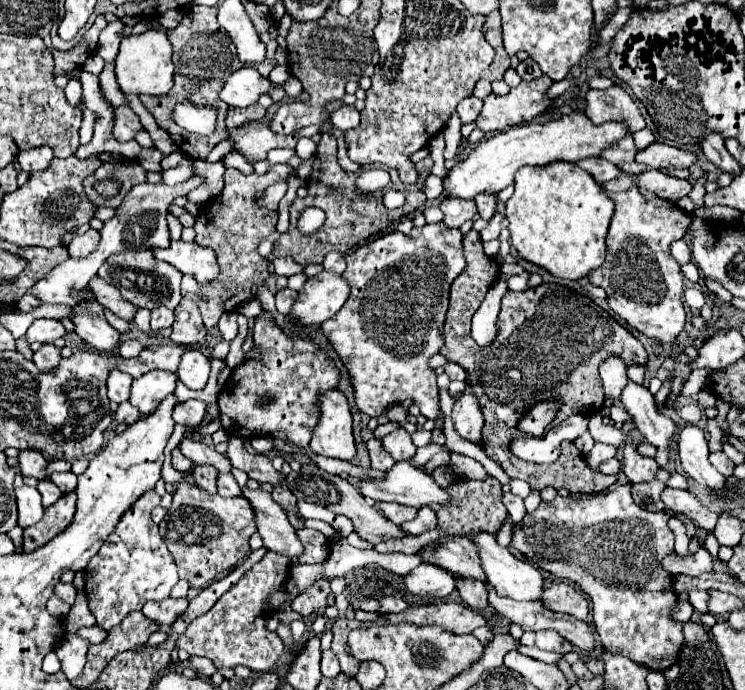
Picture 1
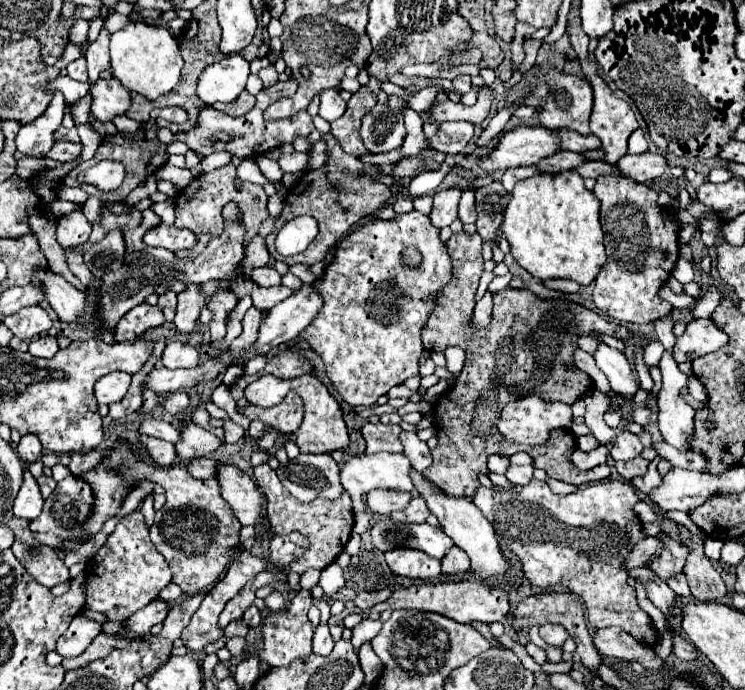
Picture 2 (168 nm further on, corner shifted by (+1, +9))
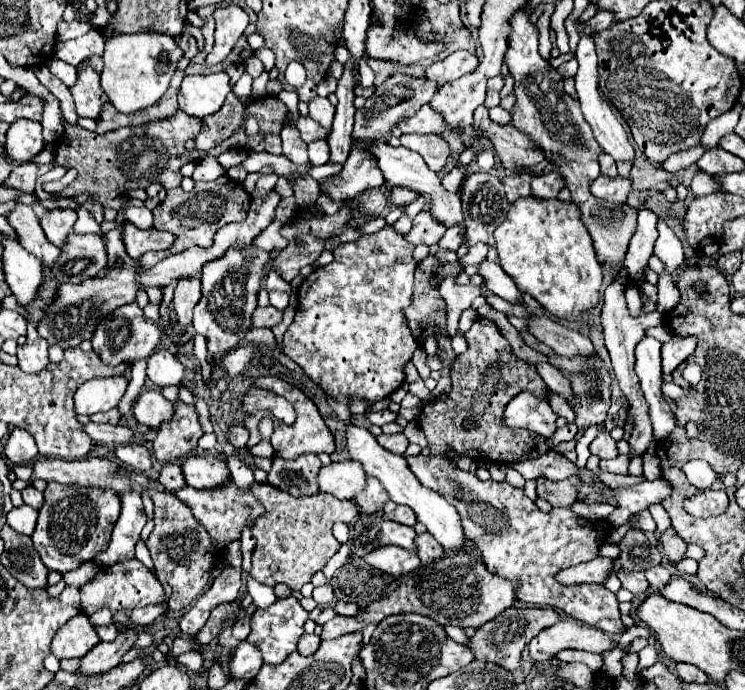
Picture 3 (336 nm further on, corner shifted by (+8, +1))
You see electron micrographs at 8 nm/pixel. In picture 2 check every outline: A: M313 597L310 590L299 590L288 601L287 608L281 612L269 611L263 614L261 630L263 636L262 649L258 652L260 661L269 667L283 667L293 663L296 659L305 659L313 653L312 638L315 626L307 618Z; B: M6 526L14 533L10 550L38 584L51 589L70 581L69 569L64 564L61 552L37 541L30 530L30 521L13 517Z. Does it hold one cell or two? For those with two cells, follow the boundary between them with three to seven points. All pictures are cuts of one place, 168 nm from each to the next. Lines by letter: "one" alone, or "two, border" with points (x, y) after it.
A: one
B: one

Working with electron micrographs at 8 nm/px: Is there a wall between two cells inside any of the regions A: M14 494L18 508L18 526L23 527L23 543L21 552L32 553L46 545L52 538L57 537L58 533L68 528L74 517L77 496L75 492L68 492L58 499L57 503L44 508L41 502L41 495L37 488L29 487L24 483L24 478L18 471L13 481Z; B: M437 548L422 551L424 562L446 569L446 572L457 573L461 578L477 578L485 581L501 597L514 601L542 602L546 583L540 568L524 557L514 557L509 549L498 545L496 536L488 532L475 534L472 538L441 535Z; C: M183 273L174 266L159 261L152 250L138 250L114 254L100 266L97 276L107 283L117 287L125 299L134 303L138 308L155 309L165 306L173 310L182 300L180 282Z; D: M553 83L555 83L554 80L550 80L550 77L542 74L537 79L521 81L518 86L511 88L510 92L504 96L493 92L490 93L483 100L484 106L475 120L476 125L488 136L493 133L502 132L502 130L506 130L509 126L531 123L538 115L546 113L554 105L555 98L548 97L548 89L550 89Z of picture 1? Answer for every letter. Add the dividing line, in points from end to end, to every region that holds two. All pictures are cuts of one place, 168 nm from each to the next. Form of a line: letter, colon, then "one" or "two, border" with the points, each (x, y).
A: two, border (45, 508), (40, 520), (23, 528)
B: two, border (471, 538), (477, 548), (481, 569), (486, 575), (487, 581)
C: one
D: one

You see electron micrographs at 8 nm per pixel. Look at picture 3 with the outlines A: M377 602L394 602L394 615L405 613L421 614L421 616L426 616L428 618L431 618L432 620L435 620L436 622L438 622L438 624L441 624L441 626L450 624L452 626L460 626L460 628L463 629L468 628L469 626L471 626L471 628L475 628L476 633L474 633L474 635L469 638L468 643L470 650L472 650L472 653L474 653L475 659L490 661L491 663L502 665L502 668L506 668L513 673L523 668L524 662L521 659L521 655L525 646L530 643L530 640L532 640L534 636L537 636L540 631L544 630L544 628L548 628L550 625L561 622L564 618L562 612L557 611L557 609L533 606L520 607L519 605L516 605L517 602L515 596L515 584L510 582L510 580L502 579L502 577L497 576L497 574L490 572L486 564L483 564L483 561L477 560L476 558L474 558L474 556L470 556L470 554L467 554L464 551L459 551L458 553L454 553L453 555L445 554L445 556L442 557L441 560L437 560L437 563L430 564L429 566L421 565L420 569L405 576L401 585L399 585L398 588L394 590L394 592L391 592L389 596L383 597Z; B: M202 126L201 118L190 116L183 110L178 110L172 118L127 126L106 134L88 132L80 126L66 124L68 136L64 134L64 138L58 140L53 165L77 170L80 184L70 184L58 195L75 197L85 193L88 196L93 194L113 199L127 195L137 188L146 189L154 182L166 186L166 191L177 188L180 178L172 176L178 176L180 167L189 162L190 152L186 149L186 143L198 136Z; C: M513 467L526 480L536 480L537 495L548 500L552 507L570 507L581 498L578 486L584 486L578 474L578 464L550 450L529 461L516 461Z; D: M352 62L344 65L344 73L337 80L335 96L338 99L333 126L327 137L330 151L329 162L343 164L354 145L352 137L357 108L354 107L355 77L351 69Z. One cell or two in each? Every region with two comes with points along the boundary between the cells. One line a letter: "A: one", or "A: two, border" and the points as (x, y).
A: two, border (516, 605), (507, 607), (476, 629)
B: one
C: two, border (576, 477), (571, 476), (562, 480), (554, 480), (540, 476), (536, 480)
D: one

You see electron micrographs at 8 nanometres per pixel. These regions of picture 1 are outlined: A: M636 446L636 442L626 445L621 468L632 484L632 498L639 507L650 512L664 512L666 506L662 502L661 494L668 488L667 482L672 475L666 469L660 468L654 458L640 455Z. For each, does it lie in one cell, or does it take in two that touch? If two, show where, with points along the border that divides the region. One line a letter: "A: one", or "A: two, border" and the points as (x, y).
A: two, border (660, 468), (651, 480), (632, 484)

